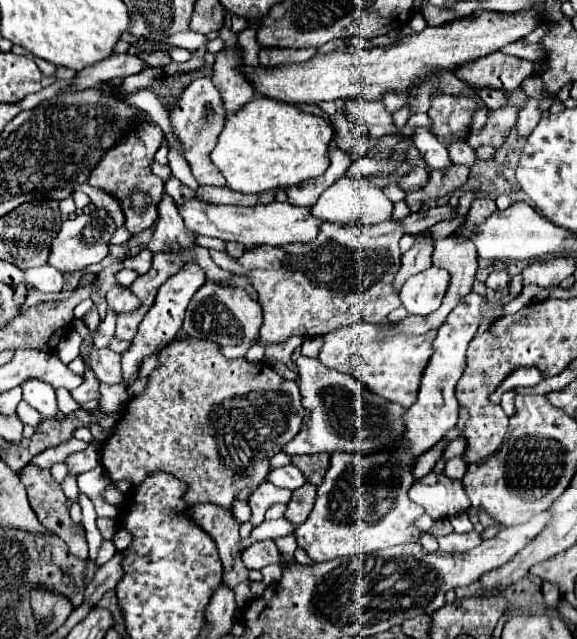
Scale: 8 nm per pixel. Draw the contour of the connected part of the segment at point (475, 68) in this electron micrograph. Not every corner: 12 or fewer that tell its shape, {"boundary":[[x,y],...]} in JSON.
{"boundary":[[495,51],[453,73],[475,89],[515,91],[531,61]]}

